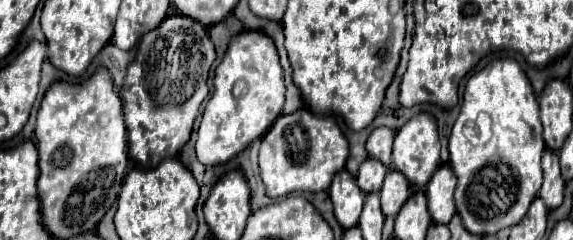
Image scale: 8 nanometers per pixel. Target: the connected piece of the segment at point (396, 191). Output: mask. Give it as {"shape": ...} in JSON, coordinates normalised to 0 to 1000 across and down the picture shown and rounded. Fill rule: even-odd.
{"shape":[[[679,713],[661,813],[665,813],[668,896],[689,904],[714,821],[714,763],[696,713]]]}

